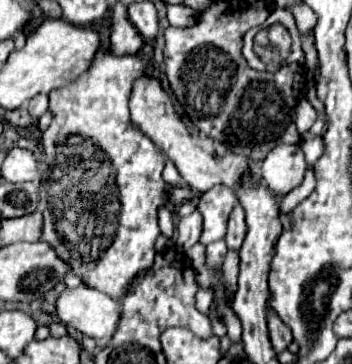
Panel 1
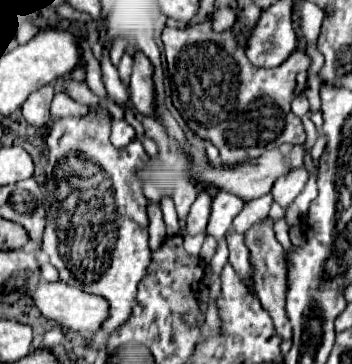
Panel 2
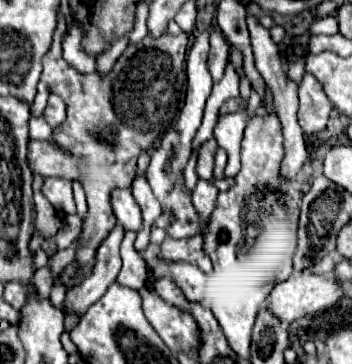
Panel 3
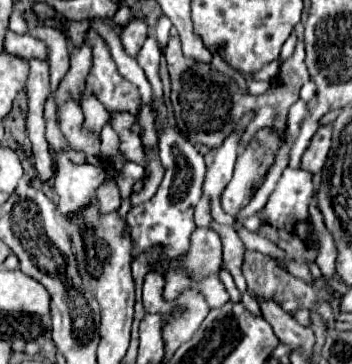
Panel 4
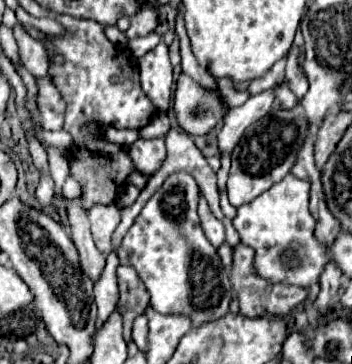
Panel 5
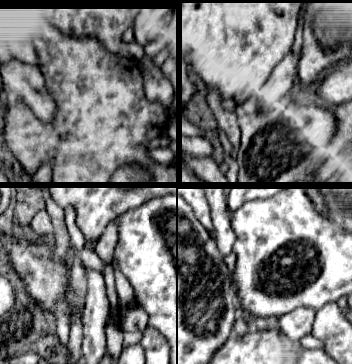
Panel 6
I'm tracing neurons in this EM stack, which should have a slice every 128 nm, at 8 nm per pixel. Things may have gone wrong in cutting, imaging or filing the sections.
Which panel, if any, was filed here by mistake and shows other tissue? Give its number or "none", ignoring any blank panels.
none

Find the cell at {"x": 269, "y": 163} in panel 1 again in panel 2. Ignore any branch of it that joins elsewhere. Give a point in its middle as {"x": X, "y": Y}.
{"x": 288, "y": 187}

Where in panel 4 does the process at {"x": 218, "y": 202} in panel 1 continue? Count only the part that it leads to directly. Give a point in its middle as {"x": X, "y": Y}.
{"x": 258, "y": 159}

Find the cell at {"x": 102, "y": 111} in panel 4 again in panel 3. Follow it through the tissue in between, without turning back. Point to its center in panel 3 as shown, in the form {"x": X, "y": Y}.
{"x": 230, "y": 16}

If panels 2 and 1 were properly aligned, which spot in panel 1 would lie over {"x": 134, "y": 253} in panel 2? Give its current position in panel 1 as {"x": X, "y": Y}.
{"x": 134, "y": 253}

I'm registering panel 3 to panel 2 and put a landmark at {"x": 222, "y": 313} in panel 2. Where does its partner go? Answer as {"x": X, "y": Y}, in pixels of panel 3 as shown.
{"x": 129, "y": 313}

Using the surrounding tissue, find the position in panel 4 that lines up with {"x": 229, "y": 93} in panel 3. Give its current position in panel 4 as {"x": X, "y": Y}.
{"x": 122, "y": 93}

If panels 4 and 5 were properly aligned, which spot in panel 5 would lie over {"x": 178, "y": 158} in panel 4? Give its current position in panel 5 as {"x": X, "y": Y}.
{"x": 178, "y": 158}

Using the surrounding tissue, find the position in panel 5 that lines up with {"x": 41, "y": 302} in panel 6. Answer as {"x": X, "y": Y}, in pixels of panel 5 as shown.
{"x": 39, "y": 294}

